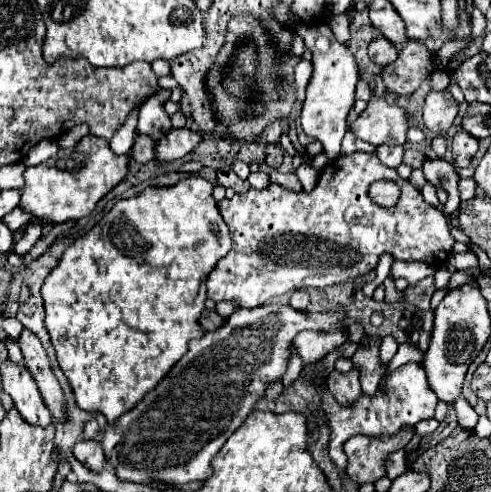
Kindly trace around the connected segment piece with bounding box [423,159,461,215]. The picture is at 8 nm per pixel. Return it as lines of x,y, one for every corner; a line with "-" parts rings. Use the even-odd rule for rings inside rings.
429,159
425,165
423,165
423,173
425,173
425,179
429,183
433,183
435,187
443,187
447,191
447,203
445,203
445,215
453,213
459,209
459,175
455,171
455,165
445,161
445,159

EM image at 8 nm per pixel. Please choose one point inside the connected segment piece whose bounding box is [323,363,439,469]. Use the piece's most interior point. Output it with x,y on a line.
407,399

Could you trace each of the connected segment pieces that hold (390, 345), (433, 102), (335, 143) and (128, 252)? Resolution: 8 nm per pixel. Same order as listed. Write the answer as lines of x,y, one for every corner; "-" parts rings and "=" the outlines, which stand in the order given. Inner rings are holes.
383,337
381,345
379,345
379,359
383,365
389,365
389,361
393,359
393,355
397,353
397,343
393,337
=
431,91
423,105
425,127
435,133
445,133
453,125
457,111
459,105
449,91
=
327,23
317,25
297,25
297,35
305,39
305,47
313,53
313,77
307,85
307,97
301,111
301,129
305,135
319,139
325,147
329,159
335,159
341,149
343,135
347,131
347,115
355,103
355,85
359,79
359,69
353,53
347,45
339,43
331,33
=
199,175
179,181
173,187
149,187
137,197
115,203
115,207
87,235
75,239
73,245
69,249
65,249
57,267
47,275
41,293
43,293
43,301
45,301
45,313
47,313
45,327
51,335
51,343
57,351
59,367
63,369
65,377
69,379
69,385
75,393
75,401
83,411
103,413
107,423
113,425
113,421
117,421
117,417
121,417
121,413
127,413
129,409
133,409
133,405
137,405
137,401
141,401
141,397
145,397
145,393
149,393
149,389
153,389
157,385
157,381
161,381
161,377
165,377
165,373
169,373
169,369
187,353
187,345
191,339
201,339
205,335
205,329
201,329
201,325
199,325
199,317
205,311
205,301
207,301
205,281
207,281
207,275
213,271
215,263
221,257
225,257
229,253
229,249
231,249
231,235
229,235
229,229
227,229
223,217
219,215
217,201
213,199
213,185

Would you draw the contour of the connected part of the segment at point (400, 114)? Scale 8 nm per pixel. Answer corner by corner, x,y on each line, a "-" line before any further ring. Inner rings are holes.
371,97
367,109
349,125
351,133
371,145
403,145
407,135
407,115
401,107

